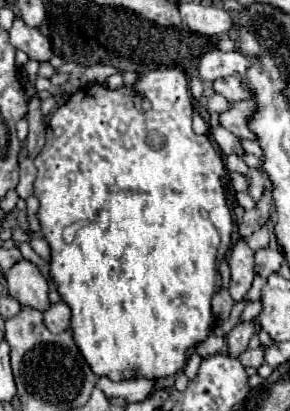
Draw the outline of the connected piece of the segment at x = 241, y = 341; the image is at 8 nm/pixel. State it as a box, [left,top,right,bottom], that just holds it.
[227,322,255,358]

